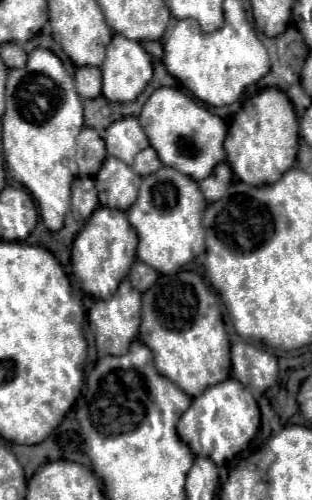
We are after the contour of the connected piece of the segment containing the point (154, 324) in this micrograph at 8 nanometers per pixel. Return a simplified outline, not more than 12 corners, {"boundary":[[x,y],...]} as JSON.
{"boundary":[[193,271],[143,293],[141,341],[191,397],[231,377],[217,295]]}

